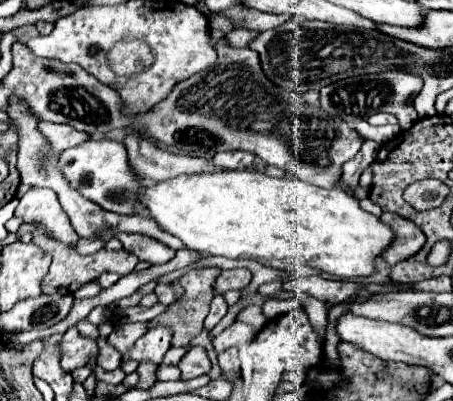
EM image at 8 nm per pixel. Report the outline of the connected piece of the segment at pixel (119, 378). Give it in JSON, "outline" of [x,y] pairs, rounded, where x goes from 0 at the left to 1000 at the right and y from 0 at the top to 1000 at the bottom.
{"outline":[[[210,910],[205,925],[212,925],[216,950],[230,950],[243,958],[265,958],[276,943],[276,928],[267,918],[249,923],[249,928],[232,928],[221,913]]]}

